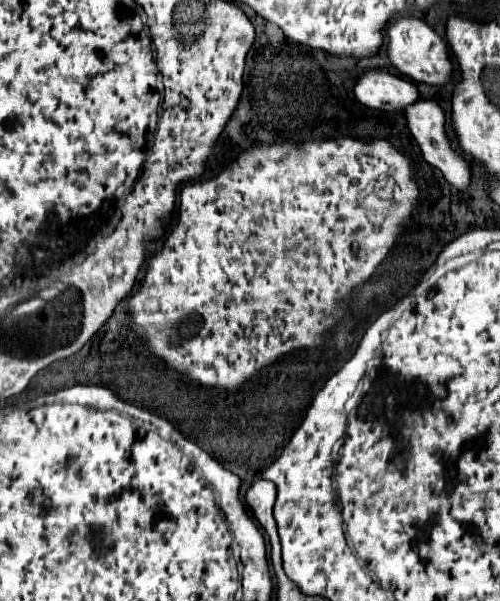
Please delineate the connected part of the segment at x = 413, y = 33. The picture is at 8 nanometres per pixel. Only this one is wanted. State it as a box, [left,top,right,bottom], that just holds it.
[387,17,453,85]

